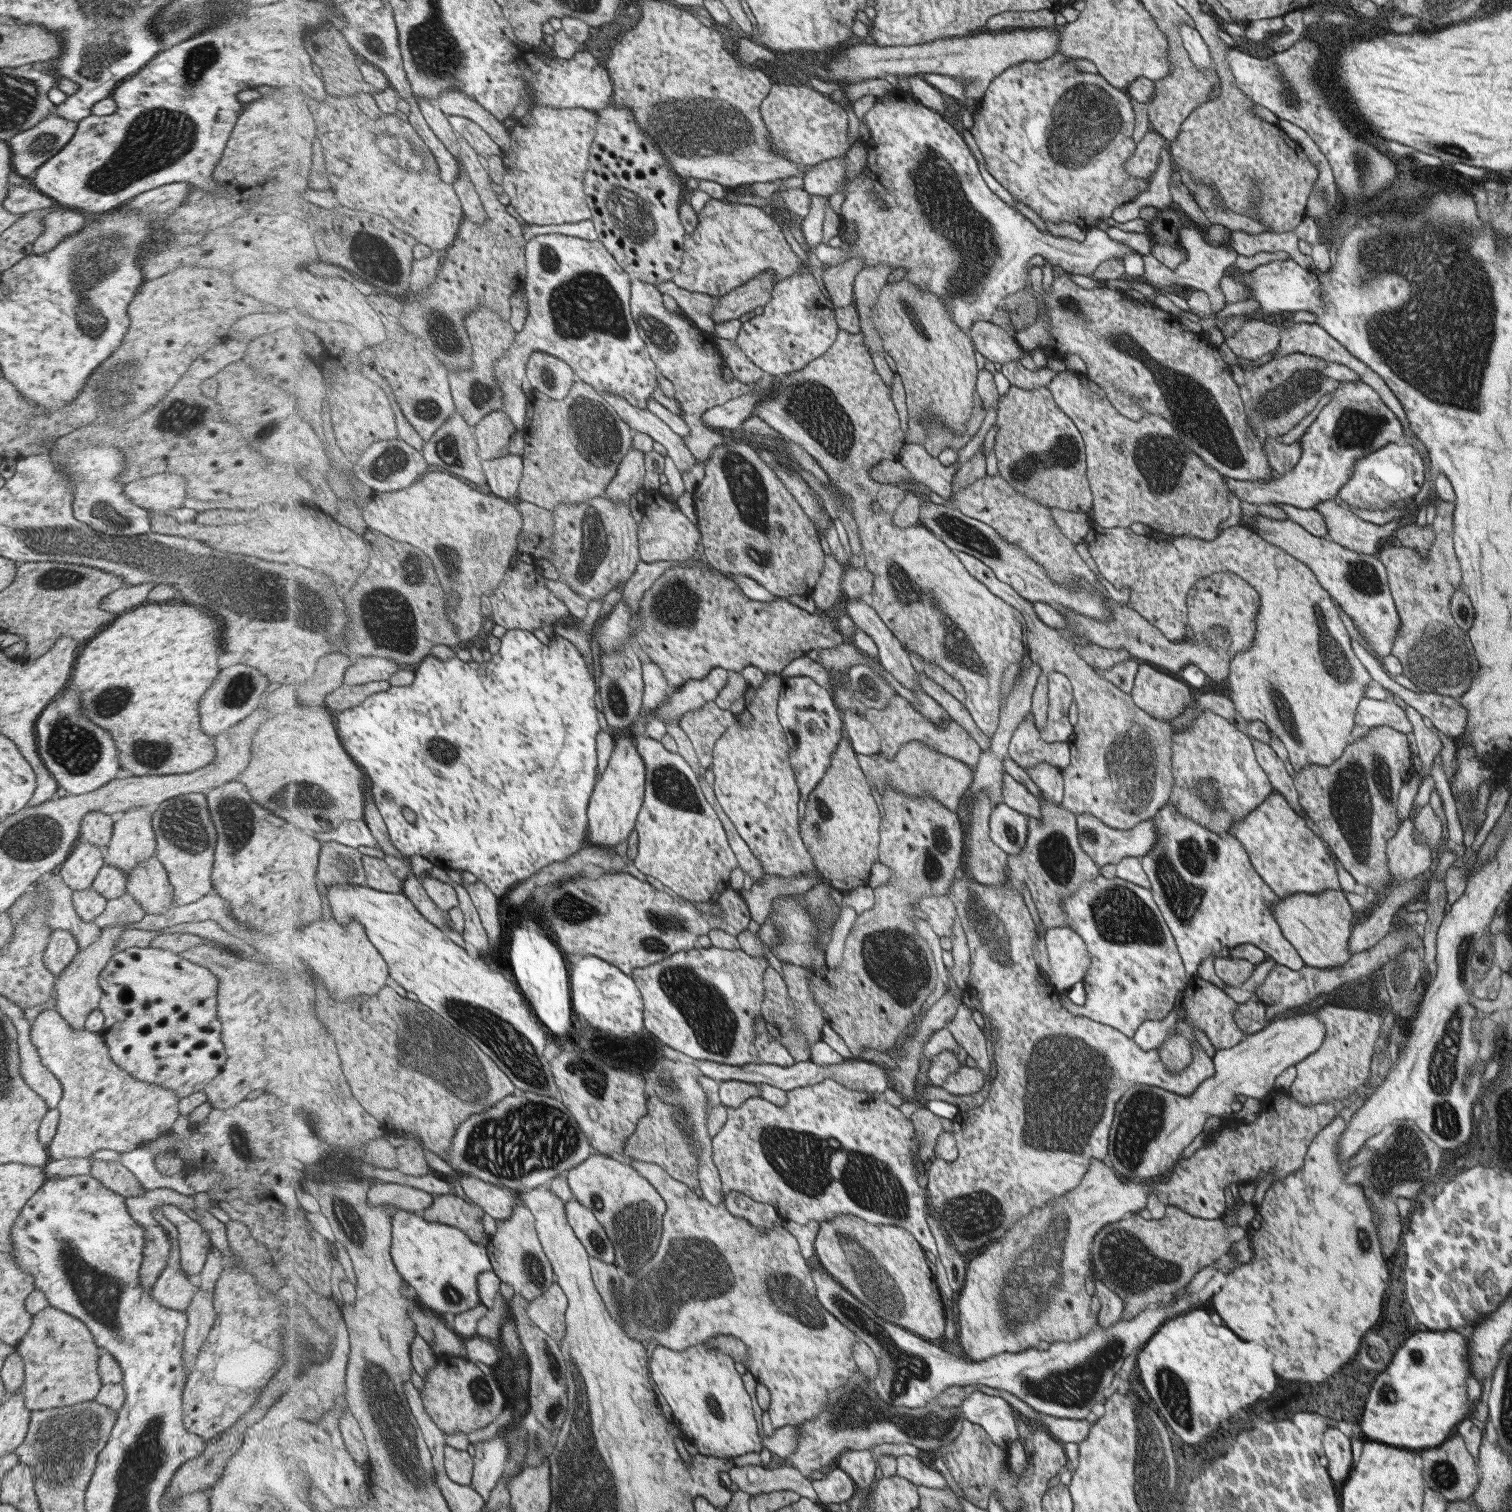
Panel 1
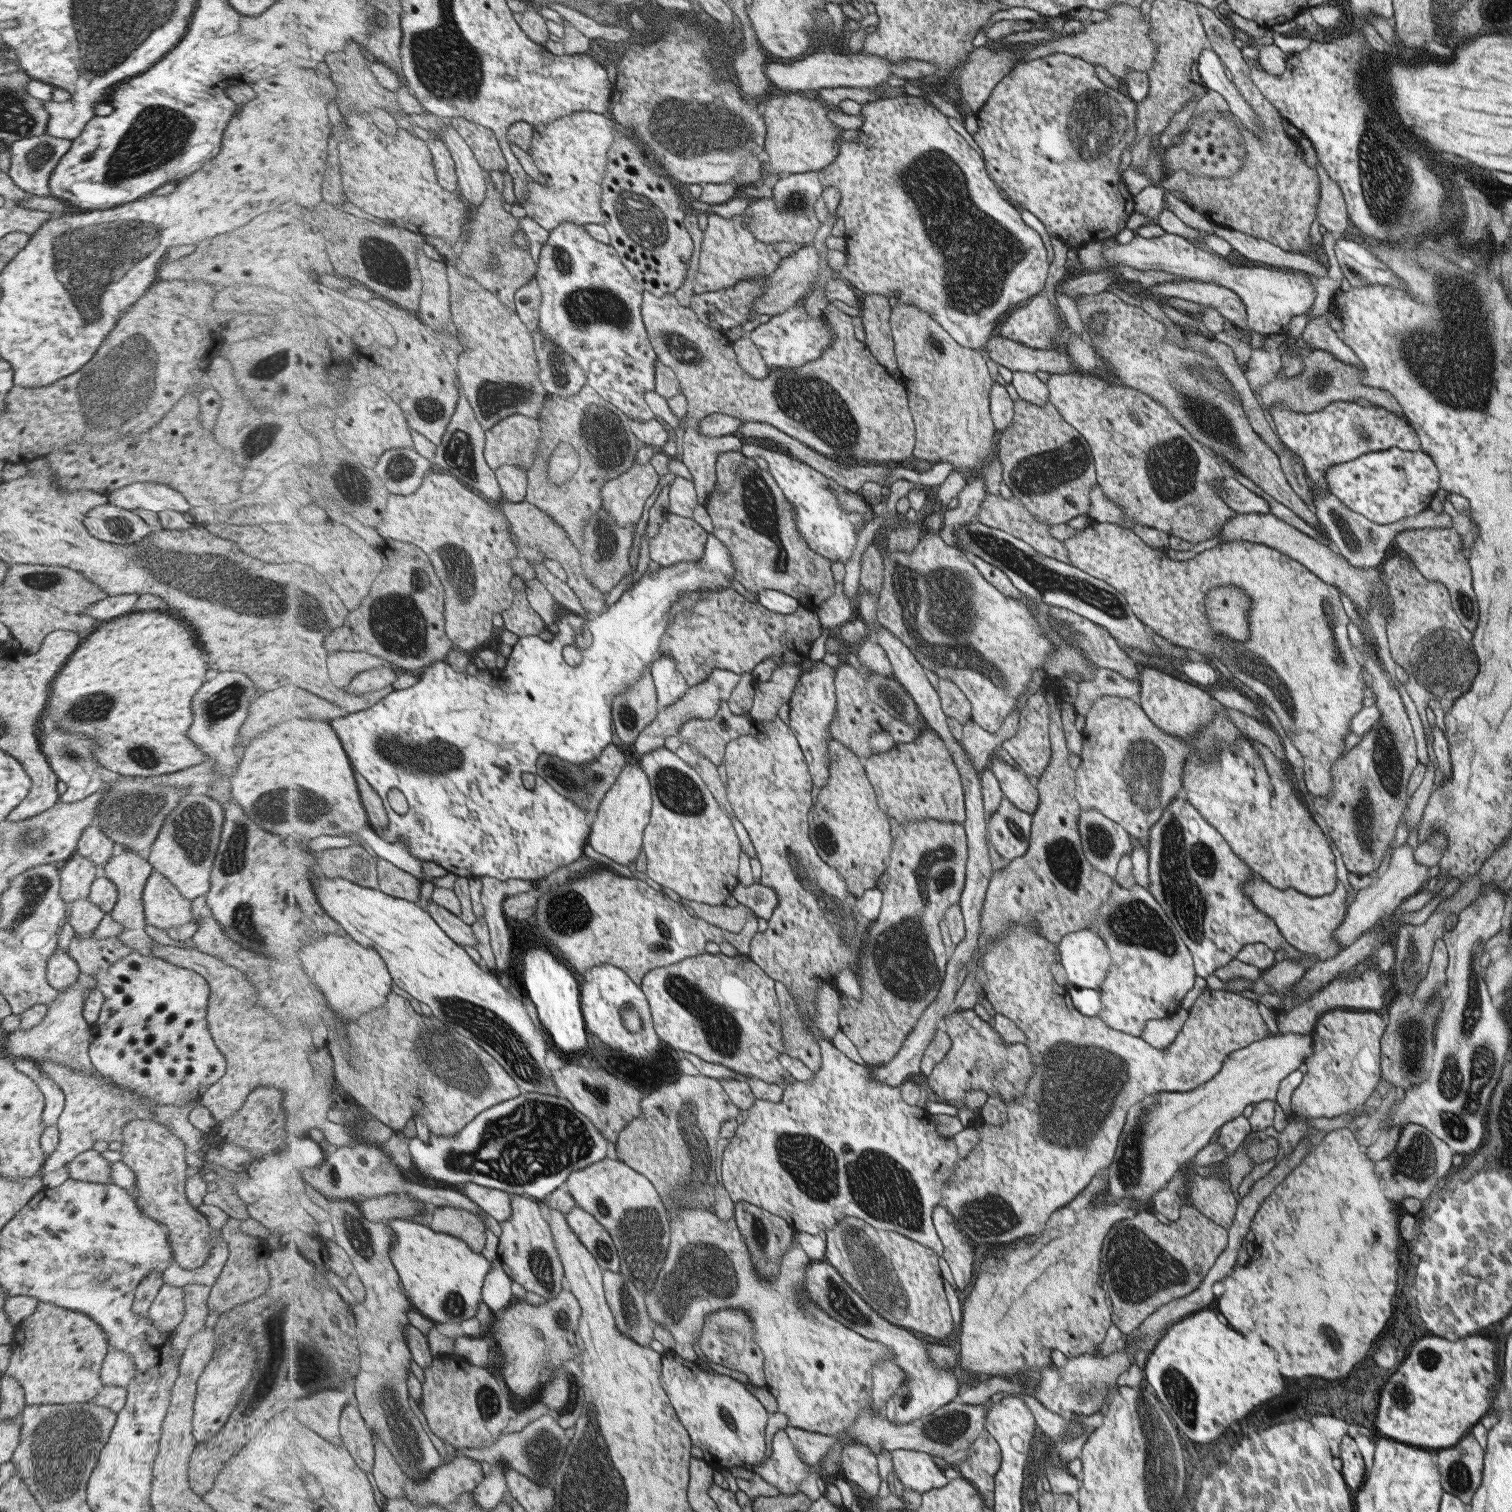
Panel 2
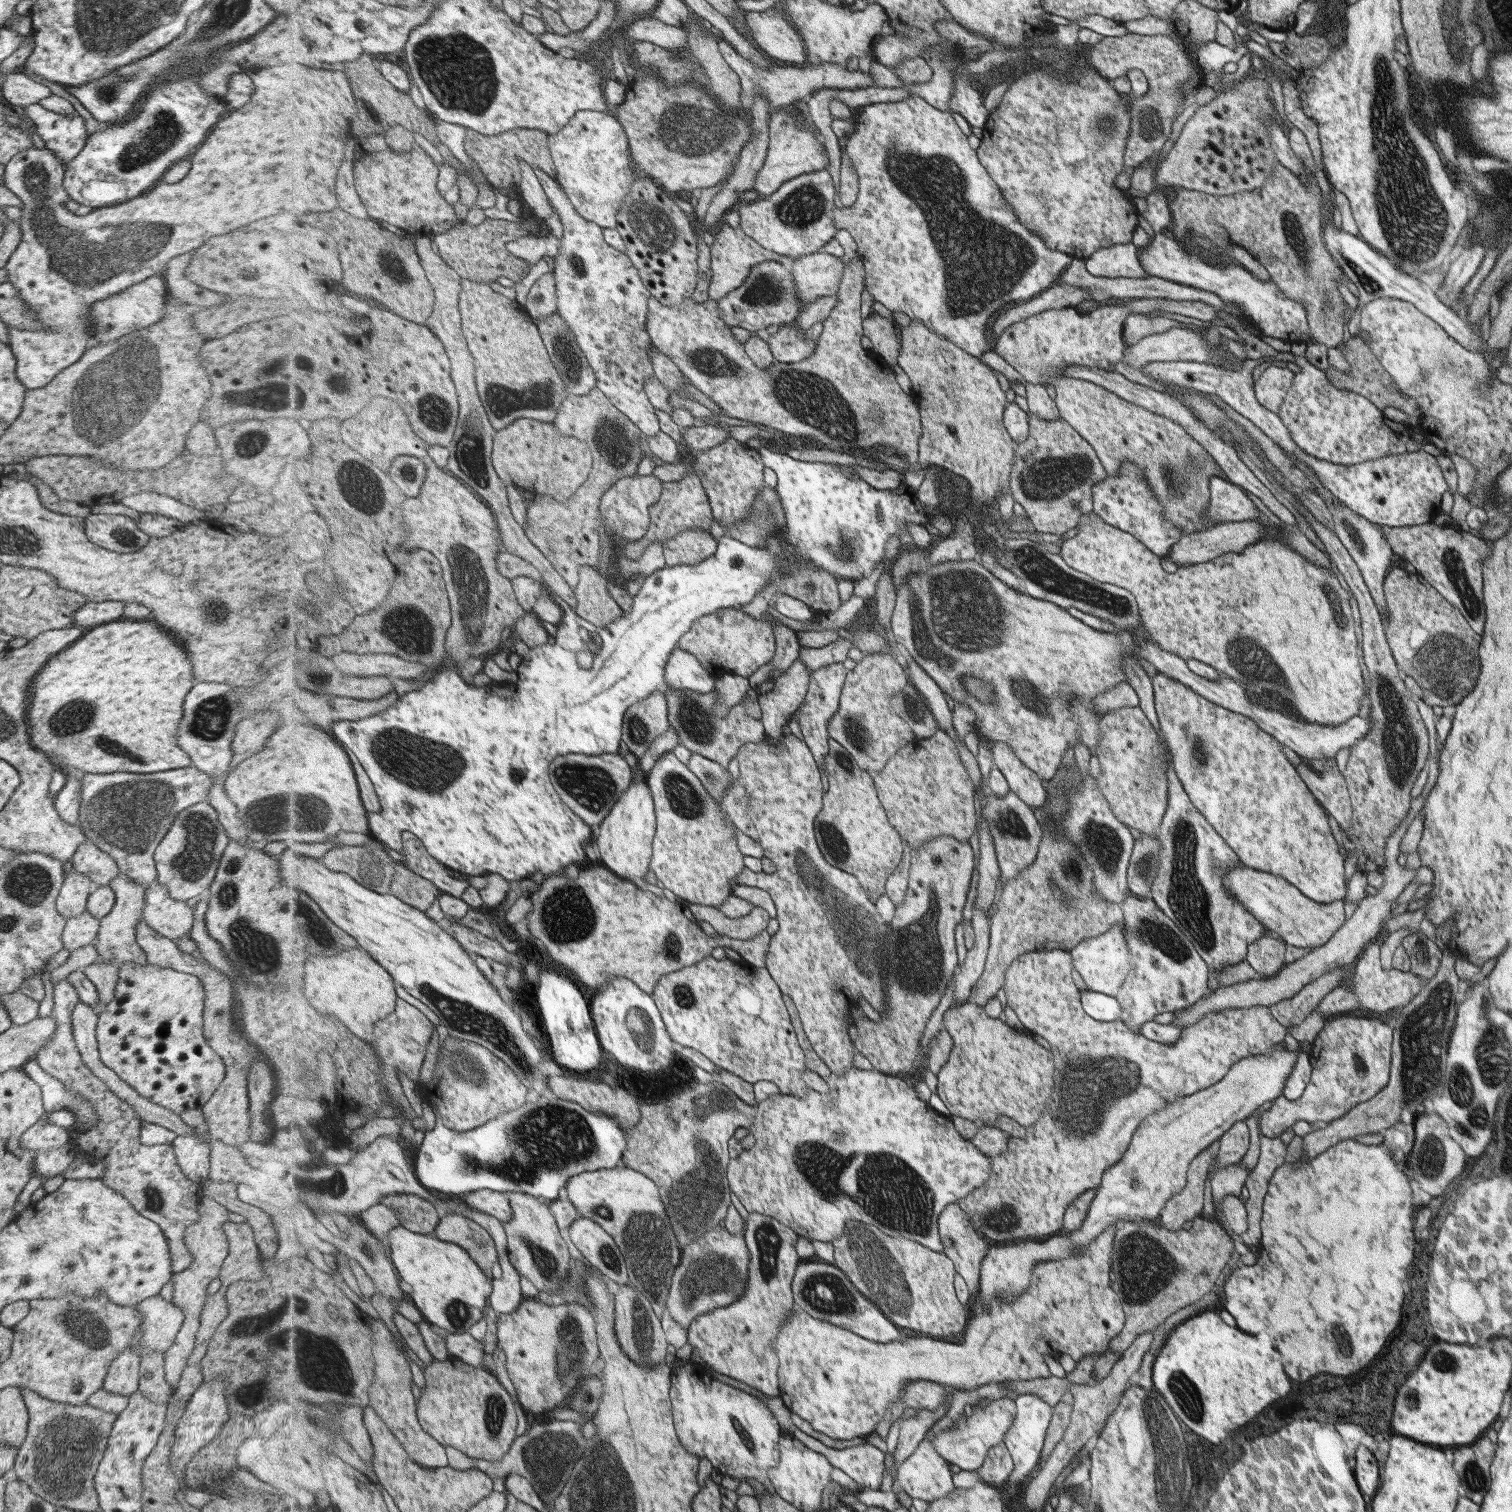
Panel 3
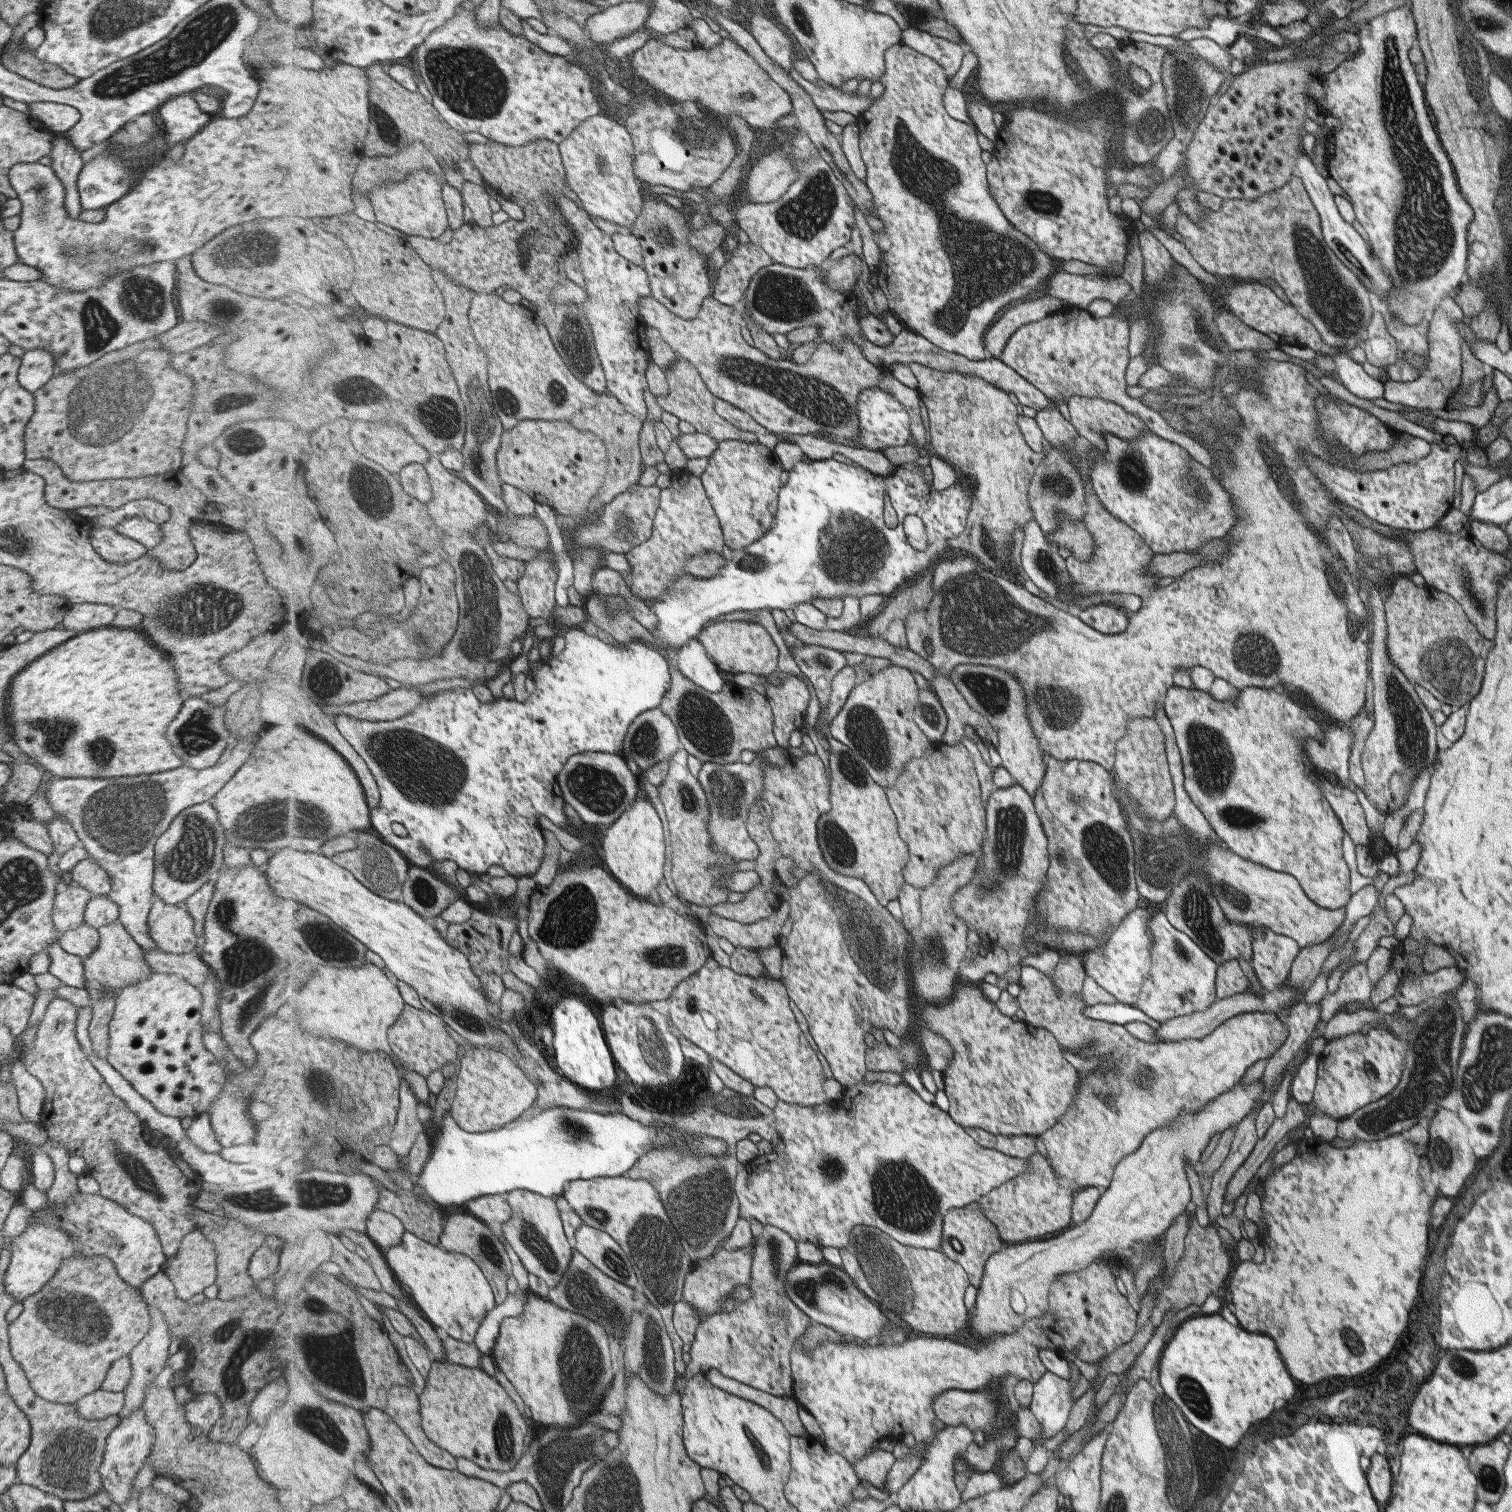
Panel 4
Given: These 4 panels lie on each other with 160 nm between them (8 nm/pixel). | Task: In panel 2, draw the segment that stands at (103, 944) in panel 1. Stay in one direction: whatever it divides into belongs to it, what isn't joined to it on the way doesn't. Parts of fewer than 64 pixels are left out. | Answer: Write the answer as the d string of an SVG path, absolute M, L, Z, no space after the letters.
M80 975L76 981L68 986L63 993L57 993L54 1001L47 1004L45 1016L31 1028L21 1030L19 1028L4 1036L4 1054L9 1062L22 1056L31 1060L46 1060L51 1058L54 1062L65 1061L74 1067L74 1070L82 1072L96 1072L88 1055L91 1024L85 1022L82 1015L83 1001L87 998L87 992L96 987L96 977Z

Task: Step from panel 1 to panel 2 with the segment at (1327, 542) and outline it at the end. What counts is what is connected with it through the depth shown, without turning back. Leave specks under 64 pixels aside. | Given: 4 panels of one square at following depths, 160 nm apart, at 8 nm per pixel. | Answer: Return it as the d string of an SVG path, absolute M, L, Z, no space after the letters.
M1269 512L1266 514L1237 514L1235 518L1227 520L1227 523L1223 523L1222 527L1219 527L1216 536L1223 543L1245 540L1255 544L1263 544L1291 557L1291 560L1299 561L1299 564L1307 567L1315 576L1318 576L1319 580L1327 581L1327 584L1334 584L1338 591L1344 592L1359 614L1363 614L1368 609L1371 595L1378 598L1384 616L1391 612L1391 602L1389 602L1387 586L1381 579L1380 567L1353 568L1340 554L1334 552L1330 545L1317 541L1314 537L1307 536L1306 533L1299 532L1299 529L1296 529L1294 525L1279 520Z

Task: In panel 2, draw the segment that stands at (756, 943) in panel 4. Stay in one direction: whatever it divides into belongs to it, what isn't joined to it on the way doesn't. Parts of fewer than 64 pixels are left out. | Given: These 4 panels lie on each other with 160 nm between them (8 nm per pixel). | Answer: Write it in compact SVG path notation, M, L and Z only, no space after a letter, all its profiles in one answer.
M680 897L679 903L685 905L686 908L703 920L735 933L741 932L745 928L750 916L757 915L753 909L741 903L737 908L731 908L726 904L711 906L682 897Z

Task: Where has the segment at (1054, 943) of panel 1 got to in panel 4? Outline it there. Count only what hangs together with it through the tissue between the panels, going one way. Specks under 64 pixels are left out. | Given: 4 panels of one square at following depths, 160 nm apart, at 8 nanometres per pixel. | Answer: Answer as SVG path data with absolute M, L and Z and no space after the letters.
M1136 908L1109 932L1104 946L1085 951L1084 958L1081 958L1084 960L1087 976L1119 1003L1131 1005L1137 1001L1139 988L1150 971L1149 954L1154 936L1148 927L1148 920L1150 920L1149 912Z

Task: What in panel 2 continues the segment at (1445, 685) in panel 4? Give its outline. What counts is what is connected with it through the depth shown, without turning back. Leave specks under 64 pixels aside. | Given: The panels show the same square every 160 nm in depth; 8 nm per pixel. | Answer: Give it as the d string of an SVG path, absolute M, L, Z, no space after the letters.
M1394 555L1382 562L1380 571L1382 581L1388 584L1388 592L1391 592L1391 612L1385 616L1390 657L1403 668L1403 676L1417 678L1437 696L1441 707L1450 709L1453 701L1469 690L1478 675L1480 664L1475 654L1474 632L1465 630L1459 624L1460 620L1455 618L1447 589L1437 580L1427 579L1417 572L1410 560L1402 562L1399 556Z

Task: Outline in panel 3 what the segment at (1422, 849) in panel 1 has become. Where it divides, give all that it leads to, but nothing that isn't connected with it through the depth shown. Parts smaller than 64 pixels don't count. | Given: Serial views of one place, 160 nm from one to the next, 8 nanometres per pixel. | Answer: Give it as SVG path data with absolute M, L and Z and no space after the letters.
M1431 706L1429 707L1417 707L1417 712L1421 716L1421 721L1425 726L1427 732L1427 739L1429 740L1429 771L1427 774L1426 782L1422 788L1420 795L1409 800L1409 812L1405 814L1405 818L1401 820L1395 830L1391 832L1387 837L1384 838L1383 856L1384 867L1381 870L1383 876L1383 884L1377 890L1376 895L1365 896L1357 904L1357 908L1353 911L1353 914L1349 919L1346 920L1345 924L1342 924L1334 935L1323 945L1313 947L1311 951L1305 954L1303 957L1296 959L1291 963L1285 963L1280 970L1275 974L1267 978L1251 979L1245 982L1238 982L1237 984L1231 984L1229 986L1219 986L1210 994L1207 994L1205 998L1201 998L1195 1004L1185 1007L1180 1011L1176 1011L1174 1014L1167 1017L1170 1024L1174 1024L1179 1029L1187 1028L1191 1025L1195 1025L1198 1018L1202 1018L1209 1012L1217 1012L1218 1010L1224 1010L1224 1008L1251 1008L1252 1006L1272 1006L1277 1004L1281 1000L1291 998L1296 992L1301 990L1302 986L1309 984L1309 981L1314 978L1319 978L1322 974L1329 972L1331 968L1341 966L1342 964L1349 964L1355 962L1356 957L1365 948L1365 944L1372 942L1374 937L1378 934L1379 928L1385 919L1390 919L1392 916L1391 909L1394 908L1395 900L1401 891L1403 886L1407 886L1411 880L1414 879L1415 871L1404 867L1400 867L1397 862L1397 856L1400 853L1398 848L1399 842L1405 834L1407 827L1418 815L1422 809L1424 802L1426 801L1427 794L1434 787L1435 781L1438 775L1438 758L1441 746L1435 738L1435 723L1439 720L1439 717L1433 715Z

